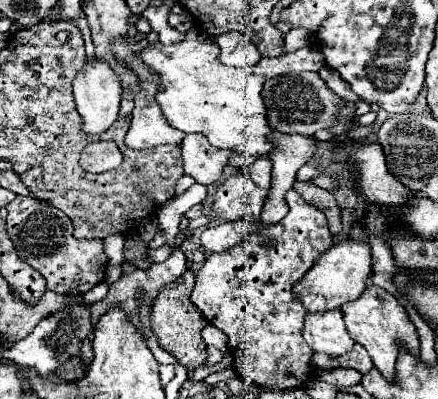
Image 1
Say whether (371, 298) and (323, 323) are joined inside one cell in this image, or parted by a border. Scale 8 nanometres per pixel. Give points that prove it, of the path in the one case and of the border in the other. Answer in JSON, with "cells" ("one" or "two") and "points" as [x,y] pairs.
{"cells":"two","points":[[340,309],[340,311],[343,313],[343,320],[345,321],[347,332],[356,343]]}

